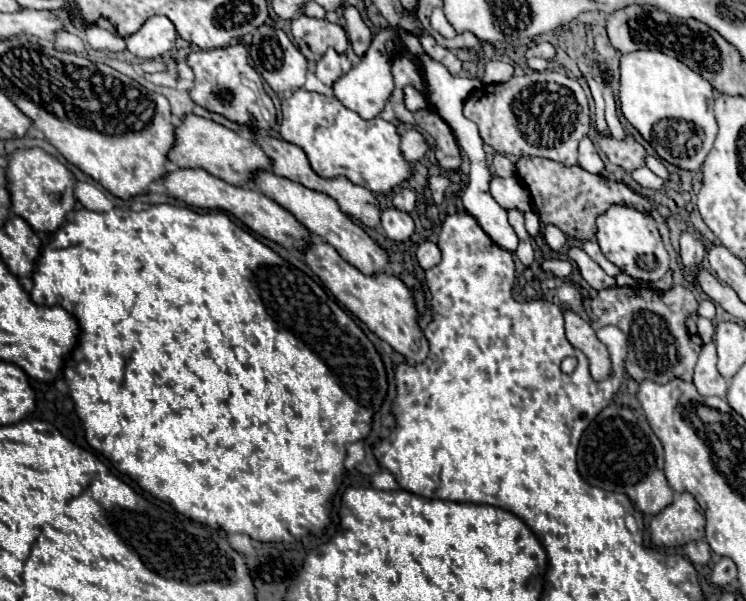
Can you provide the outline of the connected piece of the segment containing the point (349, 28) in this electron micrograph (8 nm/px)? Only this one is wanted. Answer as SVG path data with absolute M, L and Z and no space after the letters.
M348 6L344 10L344 22L346 22L346 34L348 34L348 40L352 44L354 54L364 56L364 52L368 50L368 46L372 42L370 28L364 24L360 12L354 6Z

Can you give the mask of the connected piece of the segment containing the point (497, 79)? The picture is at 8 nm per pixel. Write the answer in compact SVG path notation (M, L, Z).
M490 60L484 66L484 84L500 84L500 82L508 82L514 74L514 68L508 62L502 60Z

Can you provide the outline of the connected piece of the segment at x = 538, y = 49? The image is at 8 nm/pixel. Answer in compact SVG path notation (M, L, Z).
M540 42L540 44L526 50L526 58L532 58L532 56L544 58L544 60L554 60L556 58L556 48L550 42Z

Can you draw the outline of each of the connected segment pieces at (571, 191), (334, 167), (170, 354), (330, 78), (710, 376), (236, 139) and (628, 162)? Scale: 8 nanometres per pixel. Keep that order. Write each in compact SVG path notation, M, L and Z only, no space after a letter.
M520 158L520 162L516 164L516 172L524 186L530 190L540 220L558 226L564 234L568 234L574 240L592 240L596 234L594 220L596 216L600 216L600 212L606 212L610 204L634 204L634 208L640 208L640 212L652 210L650 202L634 194L628 186L620 182L612 184L608 178L590 174L582 166L570 168L546 158Z
M300 88L282 100L280 136L306 152L310 166L318 176L346 176L352 184L364 186L374 194L388 194L412 176L412 166L400 152L400 134L396 124L386 122L380 116L364 120L334 96Z
M156 204L140 212L122 208L110 212L80 208L70 212L36 258L32 282L30 300L34 304L60 306L78 320L80 336L64 364L64 382L82 420L86 442L104 454L118 472L128 474L144 492L170 504L186 518L226 534L242 532L258 542L292 542L308 532L322 534L326 530L330 502L344 474L346 446L368 436L372 416L380 410L388 384L372 342L308 274L258 242L224 212L198 214L182 206Z
M328 48L328 52L322 56L322 60L316 64L316 76L322 80L326 86L332 86L342 76L342 66L340 66L340 54L334 48Z
M704 344L694 368L694 386L702 396L724 398L728 392L728 382L716 370L716 348L714 344Z
M186 114L180 126L174 128L174 146L168 152L168 160L178 168L204 168L212 176L234 186L254 180L256 170L272 168L272 162L264 156L262 148L256 148L254 140L246 140L222 124L196 114Z
M598 136L598 144L610 162L622 166L628 172L634 168L640 168L644 164L646 150L632 136L628 136L626 140Z

